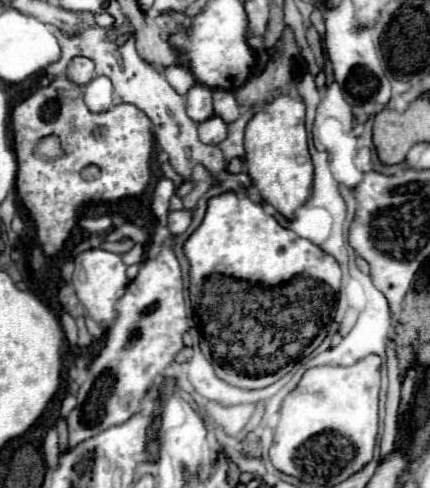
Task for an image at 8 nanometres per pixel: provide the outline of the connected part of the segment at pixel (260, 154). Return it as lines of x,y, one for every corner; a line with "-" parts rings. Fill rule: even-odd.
279,94
267,102
245,128
245,150
247,172
263,200
273,204
283,216
293,218
293,212
309,198
309,186
313,182
303,100
299,96

